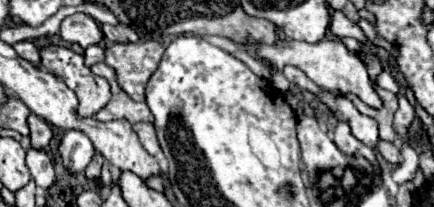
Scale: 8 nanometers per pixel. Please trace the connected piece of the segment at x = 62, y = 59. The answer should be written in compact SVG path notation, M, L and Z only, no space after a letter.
M62 46L42 48L40 56L42 68L62 78L64 84L76 92L80 100L80 116L94 116L110 102L112 94L108 82L92 74L92 70L84 64L84 56Z

